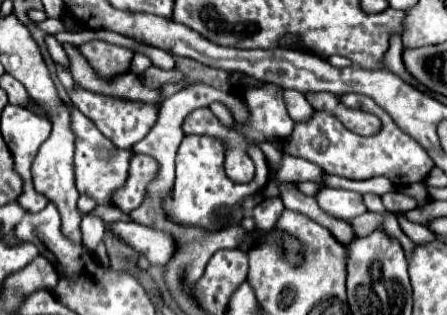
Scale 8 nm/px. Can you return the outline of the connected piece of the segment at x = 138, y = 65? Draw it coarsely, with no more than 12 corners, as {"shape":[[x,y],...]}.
{"shape":[[135,54],[131,72],[139,76],[153,66],[149,56]]}

